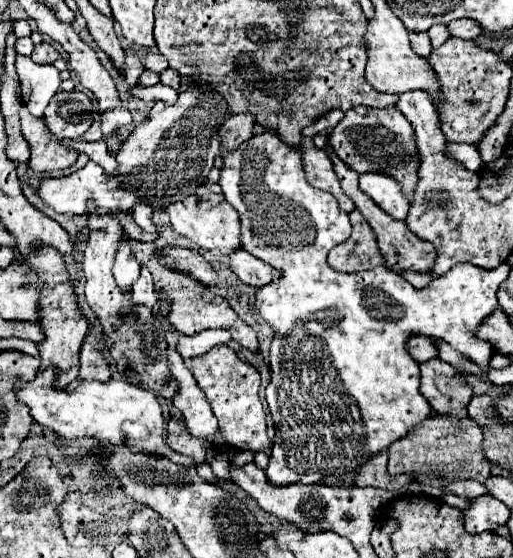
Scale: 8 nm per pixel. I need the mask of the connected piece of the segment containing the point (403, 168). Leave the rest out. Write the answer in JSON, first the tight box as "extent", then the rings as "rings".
{"extent":[330,106,420,200],"rings":[[[356,106],[344,114],[344,118],[330,132],[330,146],[336,150],[336,156],[354,172],[372,172],[380,170],[384,174],[392,174],[408,200],[412,200],[412,190],[416,188],[418,166],[420,160],[416,156],[416,138],[410,122],[398,108],[382,108],[372,110],[368,106]]]}

